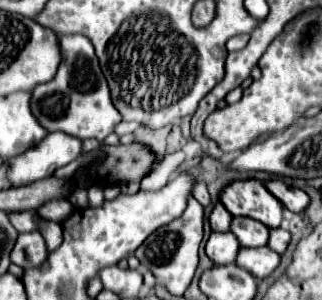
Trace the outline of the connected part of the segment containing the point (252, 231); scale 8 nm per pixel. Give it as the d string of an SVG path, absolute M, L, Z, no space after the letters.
M233 217L231 233L239 239L243 247L263 247L269 239L269 229L249 217Z

